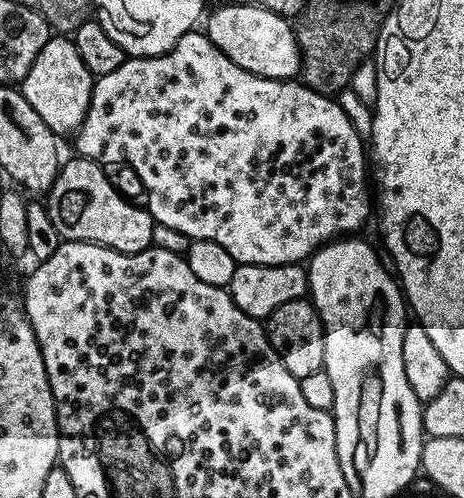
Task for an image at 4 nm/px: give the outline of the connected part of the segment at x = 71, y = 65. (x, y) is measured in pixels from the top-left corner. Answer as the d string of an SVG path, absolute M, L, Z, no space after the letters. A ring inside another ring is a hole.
M53 35L43 51L39 51L35 63L31 63L31 71L27 71L25 78L19 82L19 88L27 103L35 107L39 119L43 119L43 123L47 123L54 133L64 135L81 128L91 103L94 80L93 73L87 71L87 63L83 63L73 40L65 35Z

